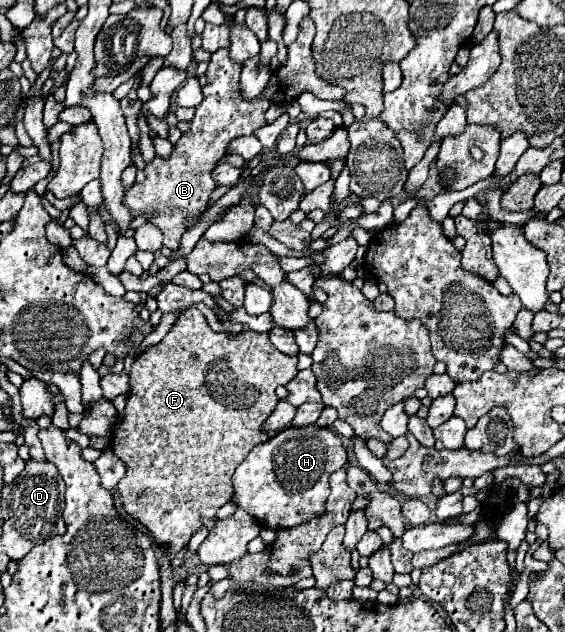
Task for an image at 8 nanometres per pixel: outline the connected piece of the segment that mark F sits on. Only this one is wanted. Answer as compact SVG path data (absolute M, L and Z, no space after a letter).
M188 309L184 313L180 313L180 319L176 321L176 325L172 327L172 331L154 347L148 347L144 355L140 355L132 369L130 369L130 393L128 393L128 403L122 415L122 421L116 421L116 427L110 435L110 449L114 451L114 455L126 465L126 475L124 479L116 485L116 495L120 497L120 503L124 507L124 511L128 515L132 515L136 521L140 521L150 535L154 537L156 545L166 547L170 555L182 551L190 537L202 527L200 517L216 517L216 511L228 503L232 499L232 473L234 469L244 461L244 457L252 451L252 447L256 447L258 443L264 443L268 439L268 433L264 431L264 423L266 419L272 415L272 411L276 409L278 397L274 395L274 389L278 385L288 385L292 377L296 377L298 373L298 359L296 357L288 357L284 353L280 353L268 339L268 333L256 333L256 331L242 331L236 337L228 337L228 335L220 335L216 331L210 329L210 325L206 323L204 315L198 309Z

